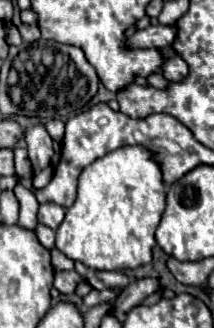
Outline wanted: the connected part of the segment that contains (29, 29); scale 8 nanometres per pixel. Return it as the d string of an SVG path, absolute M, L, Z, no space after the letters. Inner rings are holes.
M22 24L20 34L22 34L24 42L34 42L34 40L40 38L40 30L38 30L36 24Z

